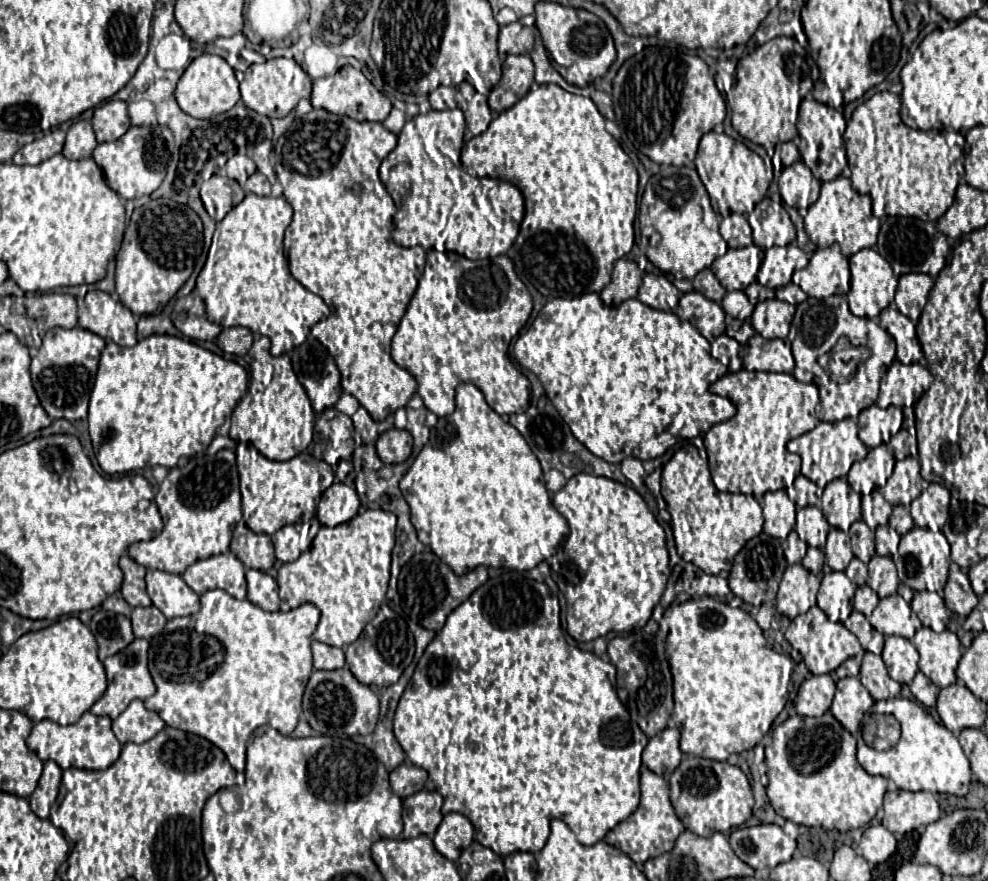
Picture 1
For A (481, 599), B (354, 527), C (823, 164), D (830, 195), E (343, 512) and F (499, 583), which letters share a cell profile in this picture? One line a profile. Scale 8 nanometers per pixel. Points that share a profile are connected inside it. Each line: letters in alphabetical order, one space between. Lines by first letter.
A F
B
C
D
E

